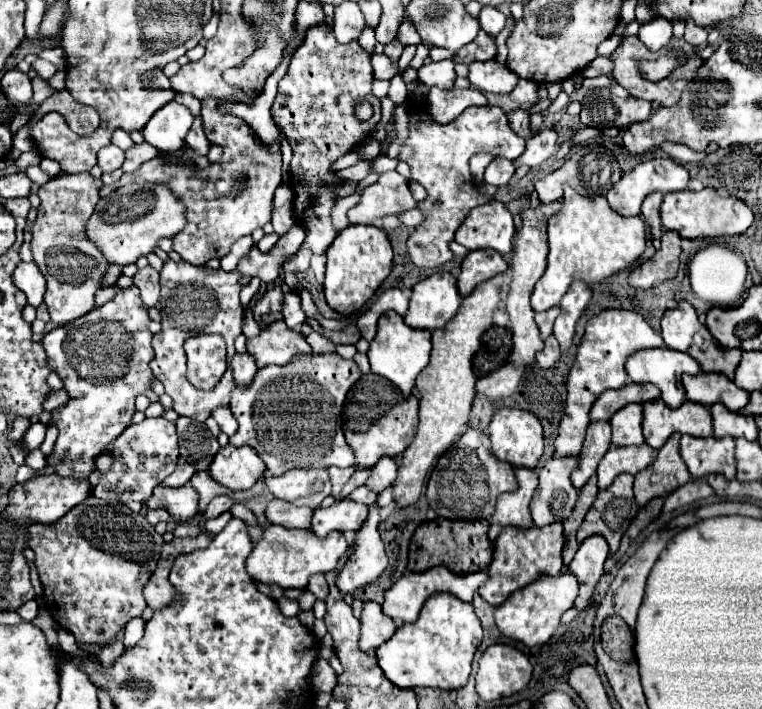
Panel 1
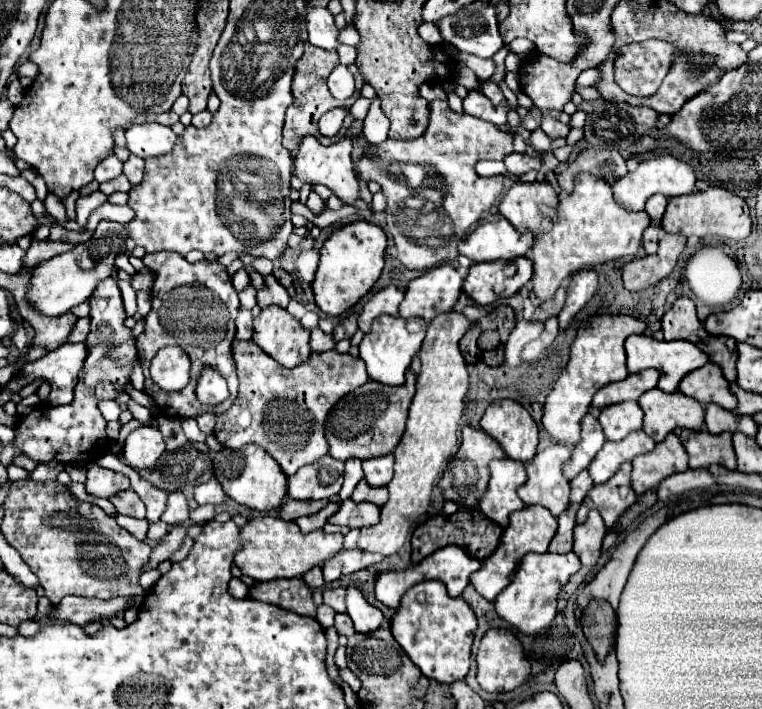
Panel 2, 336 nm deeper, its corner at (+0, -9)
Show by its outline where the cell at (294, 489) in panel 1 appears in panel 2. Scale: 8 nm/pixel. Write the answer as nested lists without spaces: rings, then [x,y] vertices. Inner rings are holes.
[[[326,455],[318,463],[300,467],[294,477],[288,477],[290,499],[324,499],[338,495],[342,487],[344,463]]]

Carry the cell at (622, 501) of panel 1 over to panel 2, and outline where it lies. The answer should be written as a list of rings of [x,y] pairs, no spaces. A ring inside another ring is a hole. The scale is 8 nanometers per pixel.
[[[626,461],[612,479],[608,479],[602,485],[594,485],[586,495],[582,507],[578,509],[576,523],[584,523],[588,511],[596,509],[602,515],[606,527],[612,529],[618,517],[636,503],[636,493],[630,487],[630,473],[632,473],[632,463]],[[620,489],[624,489],[624,495],[620,493]]]

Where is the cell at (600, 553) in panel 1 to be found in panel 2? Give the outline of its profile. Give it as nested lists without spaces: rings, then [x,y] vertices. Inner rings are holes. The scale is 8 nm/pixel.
[[[590,511],[586,523],[576,525],[576,529],[574,529],[574,553],[580,557],[582,569],[574,577],[570,577],[570,583],[566,583],[564,591],[560,593],[558,611],[564,609],[566,601],[584,583],[586,575],[594,569],[594,565],[596,565],[596,561],[600,557],[604,535],[606,535],[606,525],[602,523],[602,517],[598,515],[598,511]]]

